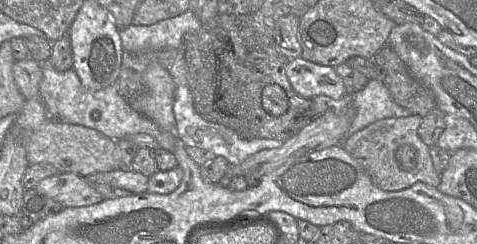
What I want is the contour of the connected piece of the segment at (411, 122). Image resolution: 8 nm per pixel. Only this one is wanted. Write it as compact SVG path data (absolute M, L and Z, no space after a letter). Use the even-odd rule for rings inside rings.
M409 115L401 118L384 118L378 120L351 135L343 144L351 157L370 175L373 183L385 191L399 191L422 182L437 188L441 175L434 169L430 147L418 135L422 116ZM402 145L410 145L417 152L417 165L413 170L399 167L395 154Z

